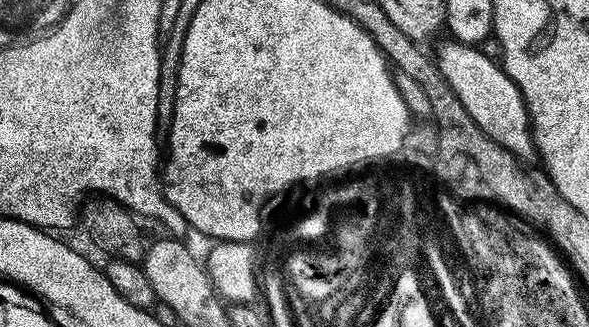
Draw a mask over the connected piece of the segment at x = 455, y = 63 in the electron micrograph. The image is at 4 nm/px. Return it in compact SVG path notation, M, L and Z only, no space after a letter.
M452 39L446 42L446 45L439 46L437 53L435 52L437 69L451 87L451 91L459 95L459 103L467 107L467 115L471 115L471 119L479 123L485 134L495 139L499 147L511 151L514 157L532 158L535 153L533 130L519 87L515 87L515 83L505 74L504 68L496 60L481 54L477 47L461 45Z

